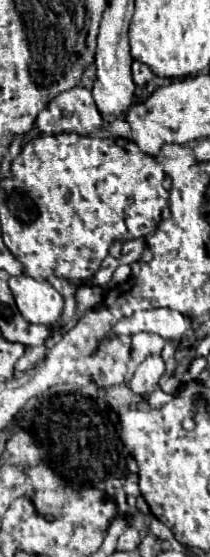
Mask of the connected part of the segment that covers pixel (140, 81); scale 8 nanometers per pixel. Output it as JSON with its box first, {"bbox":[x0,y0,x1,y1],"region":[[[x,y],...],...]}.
{"bbox":[133,64,157,86],"region":[[[133,64],[133,80],[135,80],[135,84],[137,86],[143,86],[143,84],[147,84],[147,82],[153,82],[157,76],[147,68],[147,66],[143,66],[143,64]]]}

